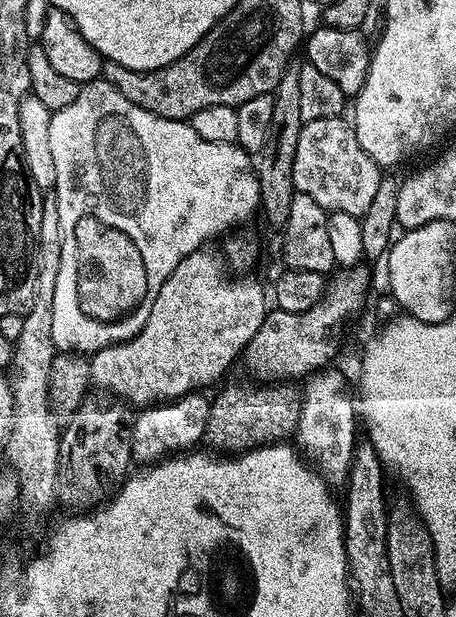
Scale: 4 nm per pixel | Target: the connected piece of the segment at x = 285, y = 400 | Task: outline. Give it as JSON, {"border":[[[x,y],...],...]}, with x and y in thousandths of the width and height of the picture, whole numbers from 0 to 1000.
{"border":[[[623,618],[577,624],[542,619],[500,621],[465,647],[447,712],[467,733],[533,734],[555,724],[586,724],[629,713],[647,700],[658,674],[660,635]]]}

